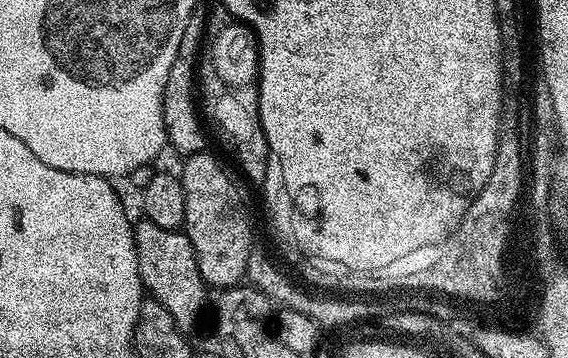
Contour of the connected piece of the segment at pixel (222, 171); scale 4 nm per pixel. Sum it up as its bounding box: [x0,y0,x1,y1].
[179,150,255,290]

